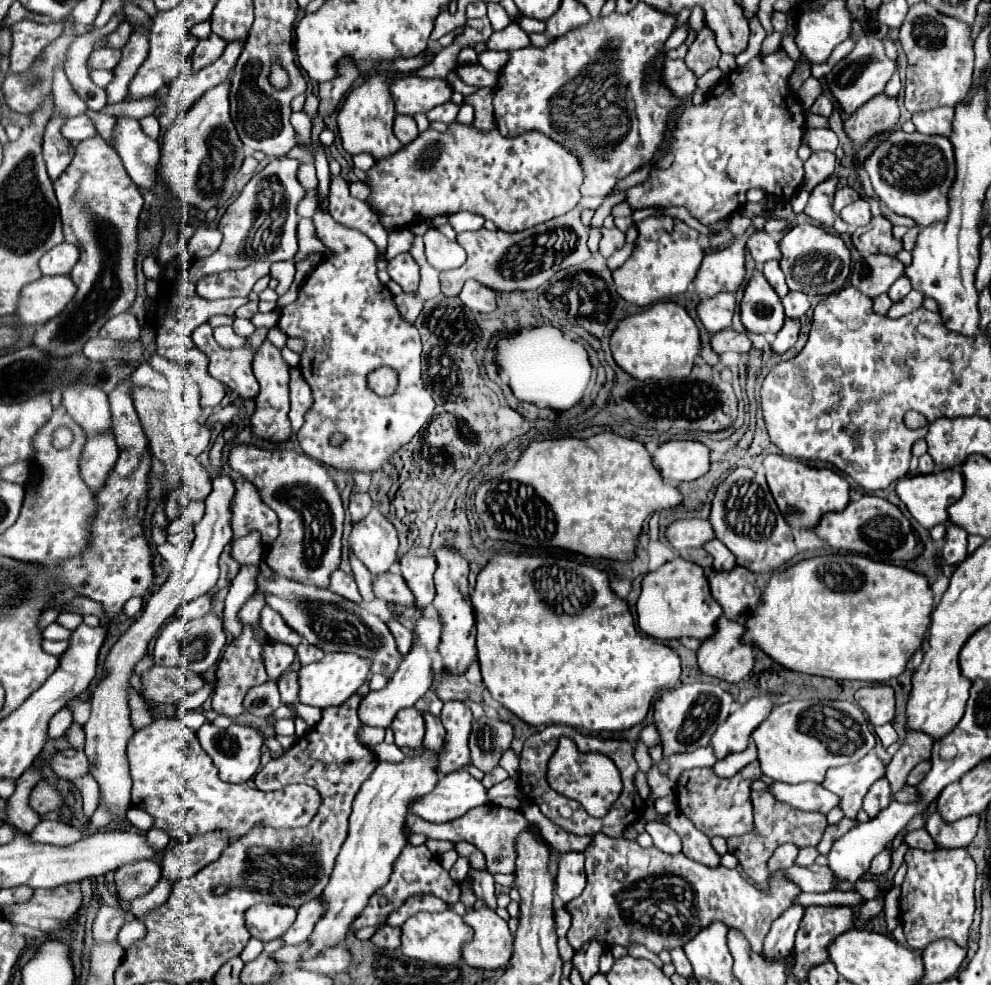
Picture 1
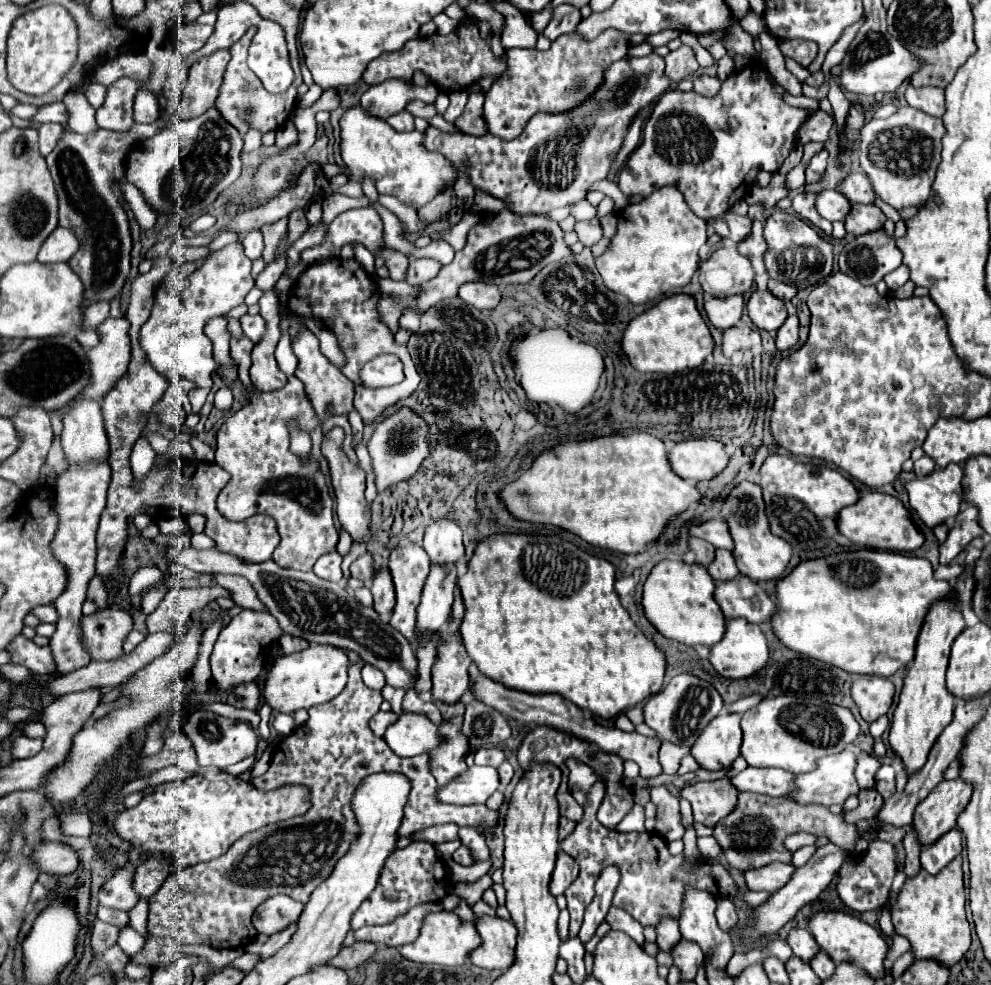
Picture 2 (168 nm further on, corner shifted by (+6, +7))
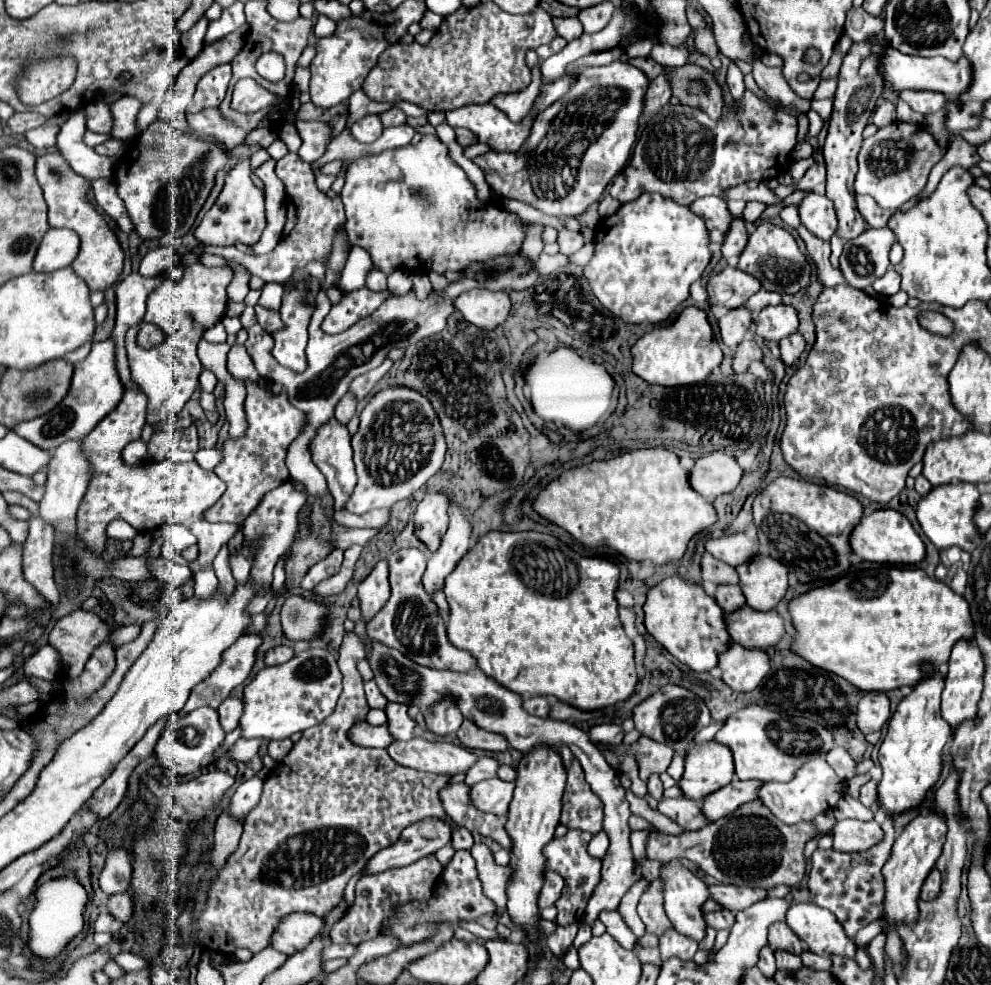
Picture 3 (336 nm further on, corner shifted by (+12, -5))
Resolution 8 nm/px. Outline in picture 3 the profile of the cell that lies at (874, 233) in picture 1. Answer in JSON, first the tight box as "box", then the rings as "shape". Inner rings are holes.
{"box":[822,40,886,240],"shape":[[[866,40],[860,44],[852,44],[848,54],[844,56],[840,74],[838,74],[838,90],[834,98],[834,110],[830,116],[828,136],[822,148],[822,154],[826,158],[828,168],[828,182],[826,182],[826,196],[834,202],[836,214],[838,214],[838,230],[836,234],[844,240],[850,240],[854,236],[860,236],[866,230],[866,222],[862,220],[856,200],[854,200],[854,176],[858,170],[856,156],[858,148],[862,144],[862,130],[868,124],[868,118],[874,114],[874,108],[878,100],[882,98],[882,92],[886,90],[884,76],[880,72],[878,60],[882,60],[884,46],[876,44],[874,40]]]}

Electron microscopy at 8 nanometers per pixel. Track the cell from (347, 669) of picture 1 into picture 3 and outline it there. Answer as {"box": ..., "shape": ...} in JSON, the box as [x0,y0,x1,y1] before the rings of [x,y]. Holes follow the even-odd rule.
{"box":[238,648,342,740],"shape":[[[308,648],[294,654],[294,658],[284,664],[262,668],[244,688],[244,714],[238,722],[242,738],[284,740],[296,732],[320,724],[334,712],[340,692],[342,674],[336,658],[324,648]]]}

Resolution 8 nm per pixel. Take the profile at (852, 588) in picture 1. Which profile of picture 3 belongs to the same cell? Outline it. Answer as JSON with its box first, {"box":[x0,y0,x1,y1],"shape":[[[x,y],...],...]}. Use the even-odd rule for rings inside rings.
{"box":[788,566,974,692],"shape":[[[878,566],[878,568],[864,568],[864,570],[856,570],[856,572],[850,572],[850,576],[842,576],[840,580],[836,580],[834,584],[830,586],[822,586],[822,588],[816,588],[816,590],[810,590],[798,598],[794,598],[790,604],[788,604],[788,610],[790,610],[790,616],[792,616],[792,622],[794,622],[794,628],[798,630],[798,638],[792,642],[792,648],[802,654],[806,660],[810,660],[810,664],[822,668],[822,670],[830,670],[838,676],[842,676],[844,680],[848,680],[850,684],[854,684],[856,688],[860,688],[862,692],[888,692],[888,690],[894,690],[894,688],[902,688],[902,686],[916,686],[918,682],[924,680],[926,672],[920,668],[922,662],[928,662],[932,664],[934,668],[938,668],[940,664],[946,664],[948,658],[950,658],[950,650],[952,646],[958,642],[958,640],[972,640],[974,638],[974,622],[970,618],[970,606],[966,602],[964,596],[952,592],[944,582],[940,580],[934,580],[930,578],[924,570],[916,568],[892,568],[892,566]]]}

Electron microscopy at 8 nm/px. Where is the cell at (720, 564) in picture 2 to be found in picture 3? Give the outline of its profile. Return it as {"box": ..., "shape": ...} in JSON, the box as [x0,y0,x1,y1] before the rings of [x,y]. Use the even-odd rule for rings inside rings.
{"box":[716,584,746,614],"shape":[[[724,584],[724,586],[716,588],[716,602],[726,614],[732,614],[732,612],[746,606],[746,598],[742,594],[742,588],[740,586],[730,586],[730,584]]]}

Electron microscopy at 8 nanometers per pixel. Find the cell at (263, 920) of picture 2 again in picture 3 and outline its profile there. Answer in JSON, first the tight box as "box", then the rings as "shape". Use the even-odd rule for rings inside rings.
{"box":[272,912,324,956],"shape":[[[308,912],[286,916],[286,920],[278,924],[278,932],[274,932],[272,946],[288,956],[296,954],[298,950],[304,950],[316,936],[320,936],[322,926],[324,920]]]}

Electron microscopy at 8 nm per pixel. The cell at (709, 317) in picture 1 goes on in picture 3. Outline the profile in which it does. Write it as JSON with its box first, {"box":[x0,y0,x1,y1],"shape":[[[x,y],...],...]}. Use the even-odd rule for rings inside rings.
{"box":[718,306,752,348],"shape":[[[744,306],[730,310],[718,318],[718,326],[720,326],[720,336],[722,336],[724,344],[728,348],[736,348],[742,342],[742,338],[746,336],[748,328],[752,326],[752,312]]]}

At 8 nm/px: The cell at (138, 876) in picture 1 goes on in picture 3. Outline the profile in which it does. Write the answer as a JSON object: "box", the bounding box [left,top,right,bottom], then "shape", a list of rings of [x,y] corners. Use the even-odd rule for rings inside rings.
{"box":[94,912,122,934],"shape":[[[102,912],[96,922],[94,922],[94,932],[108,932],[108,934],[114,934],[122,928],[122,922],[114,920],[108,912]]]}

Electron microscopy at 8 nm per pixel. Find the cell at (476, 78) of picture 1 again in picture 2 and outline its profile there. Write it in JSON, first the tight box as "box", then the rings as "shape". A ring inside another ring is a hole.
{"box":[362,18,504,90],"shape":[[[464,18],[460,26],[450,32],[448,36],[428,36],[428,38],[416,38],[404,44],[404,48],[396,52],[386,52],[384,56],[378,56],[372,60],[362,76],[366,84],[380,84],[388,78],[412,78],[416,70],[422,70],[432,78],[438,90],[462,90],[474,82],[478,82],[484,76],[500,76],[504,72],[504,60],[496,60],[492,50],[490,50],[490,40],[492,40],[492,30],[490,24],[484,20],[474,20],[474,18]]]}

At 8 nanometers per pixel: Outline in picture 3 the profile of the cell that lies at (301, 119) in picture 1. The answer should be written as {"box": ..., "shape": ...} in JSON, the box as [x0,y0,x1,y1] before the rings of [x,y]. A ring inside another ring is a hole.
{"box":[294,64,310,92],"shape":[[[296,64],[296,76],[294,76],[294,84],[300,92],[308,92],[308,80],[310,80],[310,70],[304,66]]]}

